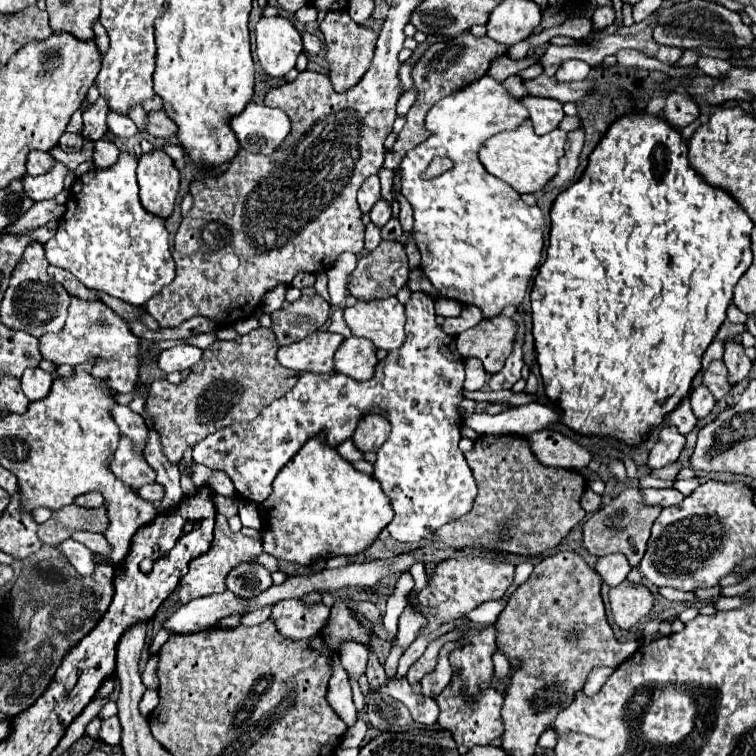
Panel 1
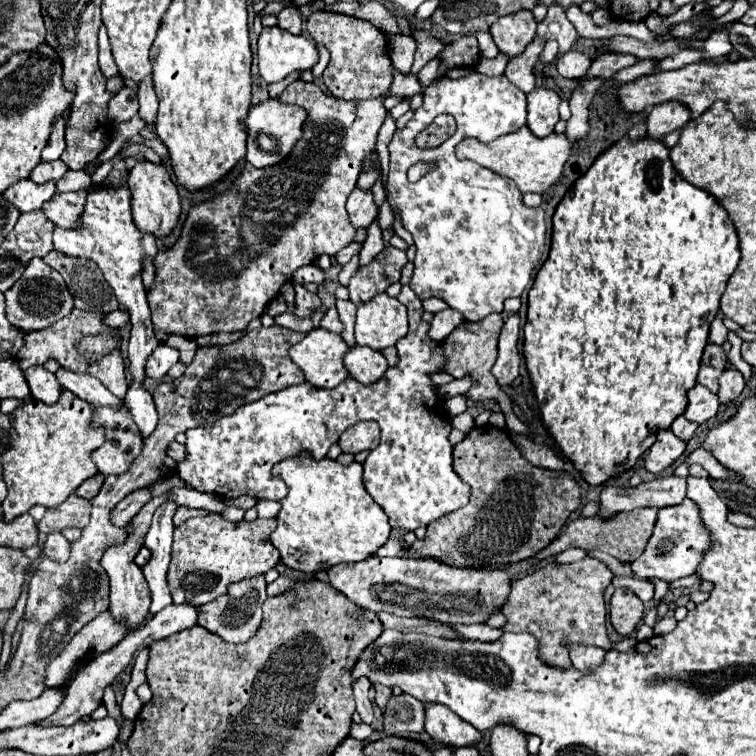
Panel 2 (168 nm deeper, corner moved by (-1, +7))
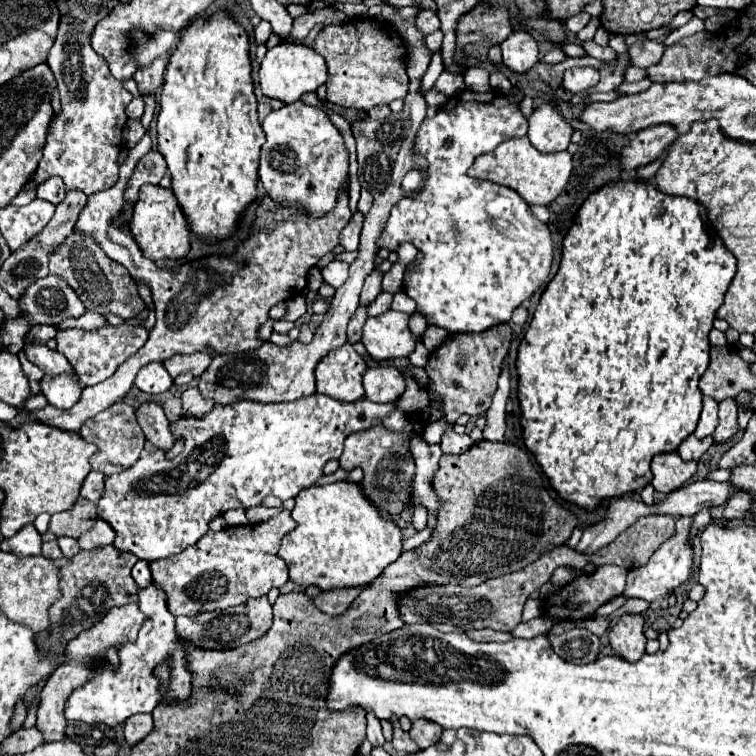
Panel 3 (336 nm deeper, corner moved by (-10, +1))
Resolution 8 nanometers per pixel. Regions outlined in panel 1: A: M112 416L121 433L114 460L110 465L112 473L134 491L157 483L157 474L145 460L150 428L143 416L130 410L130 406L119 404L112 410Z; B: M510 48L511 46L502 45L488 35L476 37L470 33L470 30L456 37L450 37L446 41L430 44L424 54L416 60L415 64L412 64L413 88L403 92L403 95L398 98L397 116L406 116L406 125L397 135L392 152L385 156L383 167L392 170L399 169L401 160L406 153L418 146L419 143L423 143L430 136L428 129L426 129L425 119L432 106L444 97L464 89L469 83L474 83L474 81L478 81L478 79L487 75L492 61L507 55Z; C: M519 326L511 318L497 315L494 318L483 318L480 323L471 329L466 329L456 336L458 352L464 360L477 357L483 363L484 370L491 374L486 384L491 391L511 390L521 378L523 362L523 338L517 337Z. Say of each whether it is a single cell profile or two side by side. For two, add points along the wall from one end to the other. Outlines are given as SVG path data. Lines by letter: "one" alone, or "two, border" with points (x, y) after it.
A: two, border (121, 436), (125, 436), (129, 440), (130, 449), (133, 452), (144, 458)
B: two, border (413, 88), (416, 92), (415, 97), (406, 115)
C: two, border (517, 337), (514, 340), (511, 353), (505, 359), (501, 369), (491, 374)

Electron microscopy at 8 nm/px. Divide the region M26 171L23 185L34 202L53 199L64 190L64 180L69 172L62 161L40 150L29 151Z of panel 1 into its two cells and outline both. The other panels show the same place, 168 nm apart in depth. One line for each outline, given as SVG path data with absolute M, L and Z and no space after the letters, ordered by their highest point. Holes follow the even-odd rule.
M32 150L27 156L26 171L28 175L43 175L54 164L55 158L47 151Z
M54 160L49 170L43 175L23 176L23 185L30 198L34 202L53 199L64 190L64 180L68 175L68 169L62 161Z

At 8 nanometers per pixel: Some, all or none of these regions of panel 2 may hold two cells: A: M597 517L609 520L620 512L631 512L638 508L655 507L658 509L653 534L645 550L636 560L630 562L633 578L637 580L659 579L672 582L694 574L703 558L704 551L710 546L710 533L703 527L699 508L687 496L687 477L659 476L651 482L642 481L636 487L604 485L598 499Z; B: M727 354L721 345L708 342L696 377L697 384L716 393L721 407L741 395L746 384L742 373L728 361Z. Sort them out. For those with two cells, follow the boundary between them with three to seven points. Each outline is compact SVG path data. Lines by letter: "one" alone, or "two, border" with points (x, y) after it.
A: two, border (688, 497), (680, 503), (658, 509)
B: two, border (731, 364), (718, 378), (716, 392)

